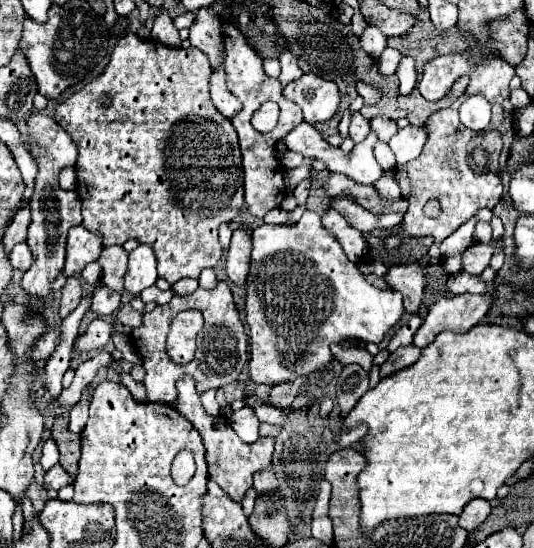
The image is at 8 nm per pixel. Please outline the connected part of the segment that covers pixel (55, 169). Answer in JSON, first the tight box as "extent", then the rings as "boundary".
{"extent":[22,112,82,306],"boundary":[[[32,112],[28,118],[28,146],[34,162],[38,164],[38,174],[34,182],[34,194],[28,202],[30,208],[30,226],[28,226],[28,236],[26,244],[32,250],[34,262],[26,270],[22,278],[22,286],[30,296],[36,296],[36,304],[46,304],[48,306],[48,296],[52,294],[50,282],[60,274],[64,266],[64,248],[66,248],[66,234],[70,226],[76,226],[82,222],[80,214],[80,198],[76,190],[64,190],[58,184],[58,174],[62,168],[74,166],[78,158],[78,150],[70,136],[46,114],[42,112]]]}

